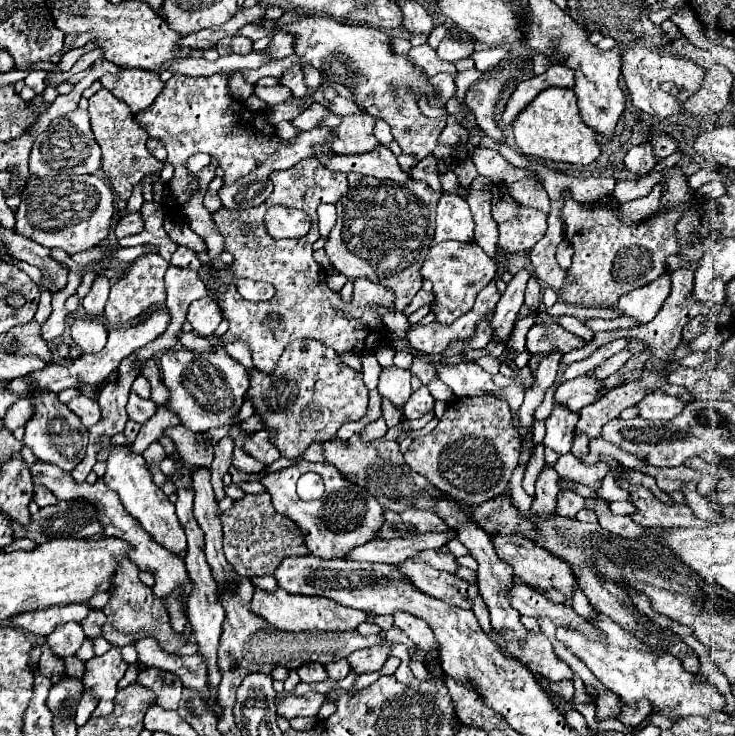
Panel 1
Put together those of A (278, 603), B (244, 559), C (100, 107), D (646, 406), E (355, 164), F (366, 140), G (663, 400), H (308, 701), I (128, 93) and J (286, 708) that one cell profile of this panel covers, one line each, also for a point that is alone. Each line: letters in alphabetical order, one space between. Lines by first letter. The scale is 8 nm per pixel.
A
B
C
D G
E
F
H J
I

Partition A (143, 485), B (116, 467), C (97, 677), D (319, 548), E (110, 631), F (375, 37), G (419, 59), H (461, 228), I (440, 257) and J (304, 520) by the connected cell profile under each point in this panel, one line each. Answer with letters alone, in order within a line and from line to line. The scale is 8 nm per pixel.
A B
C
D J
E
F
G
H
I

